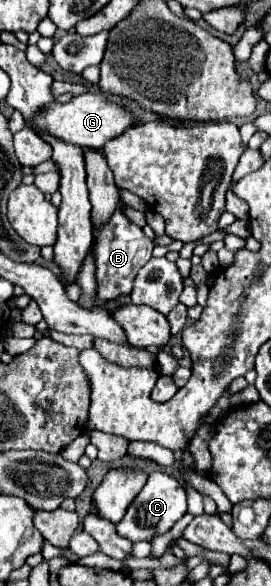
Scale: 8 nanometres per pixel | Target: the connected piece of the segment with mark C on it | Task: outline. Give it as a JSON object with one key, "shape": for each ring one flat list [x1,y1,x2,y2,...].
{"shape":[[151,472,147,484,143,486,143,490,137,494,137,498,131,502,131,506,127,508,127,514,123,516,123,520,117,524,117,532,131,540,131,542,139,542,139,540,151,540,157,534,165,534,167,530,171,530,171,526,187,512,187,496,185,490,181,486,179,480,175,480,171,474,167,472]]}

